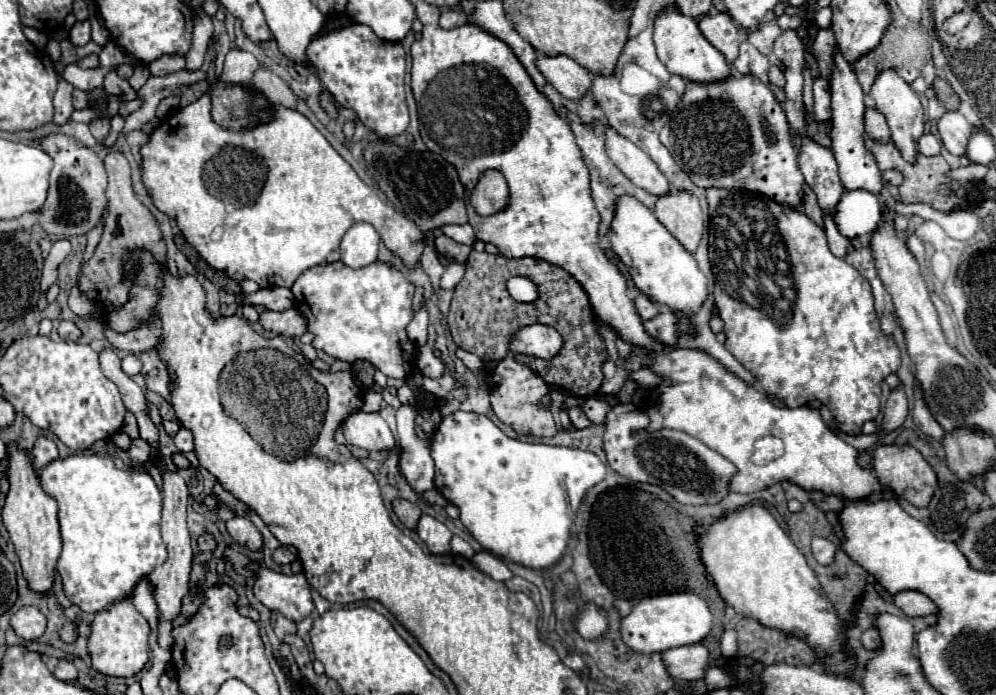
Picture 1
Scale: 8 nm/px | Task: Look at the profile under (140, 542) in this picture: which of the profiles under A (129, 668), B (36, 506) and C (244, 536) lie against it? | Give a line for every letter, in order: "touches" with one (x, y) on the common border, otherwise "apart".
A: touches (112, 603)
B: touches (57, 521)
C: apart

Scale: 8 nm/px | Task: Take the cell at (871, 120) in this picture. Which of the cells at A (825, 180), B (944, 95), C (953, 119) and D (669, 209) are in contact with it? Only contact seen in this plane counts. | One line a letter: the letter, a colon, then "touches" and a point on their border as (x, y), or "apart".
A: apart
B: apart
C: apart
D: apart

